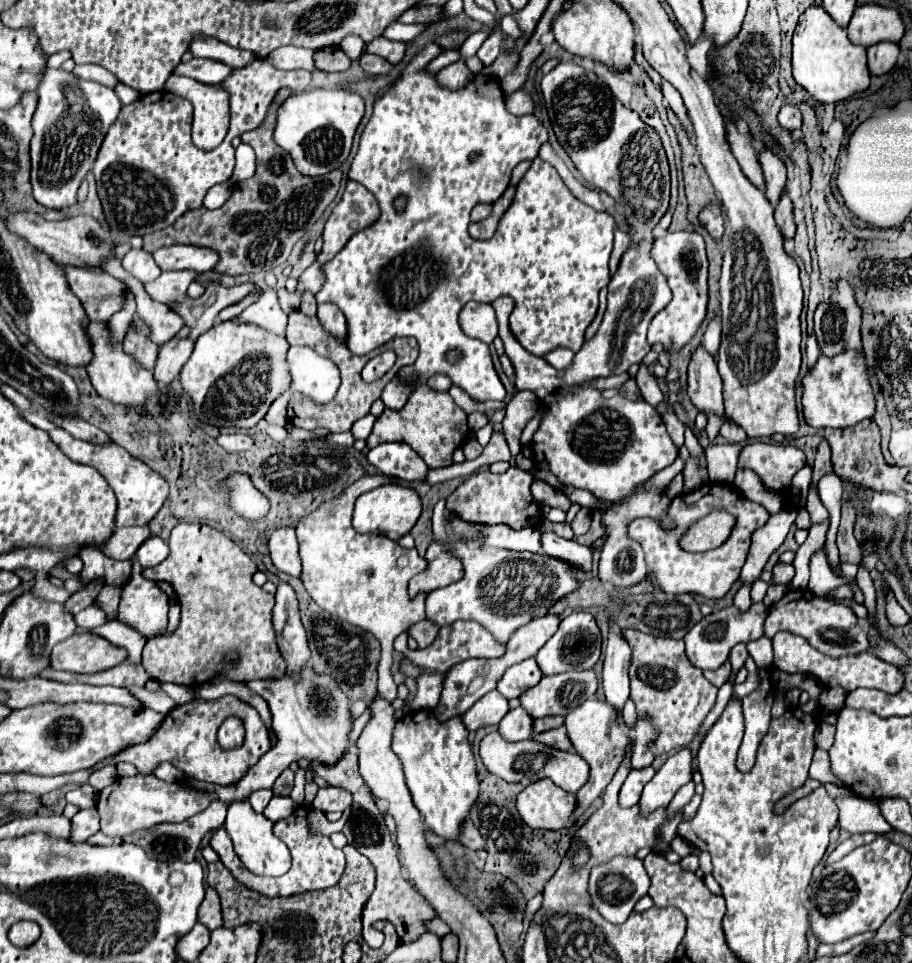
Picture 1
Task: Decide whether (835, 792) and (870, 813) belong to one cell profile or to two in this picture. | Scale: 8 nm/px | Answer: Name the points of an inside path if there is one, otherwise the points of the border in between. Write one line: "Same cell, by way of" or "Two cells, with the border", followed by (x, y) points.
Same cell, by way of (852, 809)

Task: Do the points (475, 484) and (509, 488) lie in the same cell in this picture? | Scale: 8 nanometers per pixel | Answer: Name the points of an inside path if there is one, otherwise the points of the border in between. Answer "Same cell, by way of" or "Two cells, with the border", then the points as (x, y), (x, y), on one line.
Same cell, by way of (499, 501)

